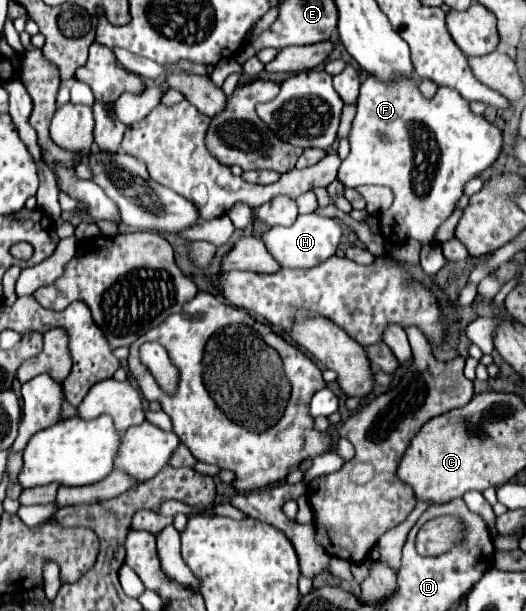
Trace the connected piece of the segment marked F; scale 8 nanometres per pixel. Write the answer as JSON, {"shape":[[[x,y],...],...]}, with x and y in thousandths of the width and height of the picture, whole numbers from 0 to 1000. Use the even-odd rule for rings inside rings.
{"shape":[[[702,123],[686,136],[679,188],[663,214],[667,250],[644,273],[644,296],[656,306],[663,306],[663,300],[679,300],[675,306],[705,300],[740,306],[747,313],[747,336],[721,352],[721,381],[732,391],[740,391],[743,398],[762,398],[778,391],[789,391],[800,401],[823,398],[831,375],[854,358],[873,326],[880,322],[888,296],[895,296],[945,264],[956,244],[956,218],[949,211],[903,211],[907,191],[914,188],[899,188],[892,169],[880,165],[880,159],[865,152],[865,146],[835,142],[823,162],[808,162],[797,152],[793,133],[755,133],[747,142],[736,142]],[[857,195],[873,198],[873,205],[884,195],[888,201],[899,198],[899,208],[857,208]]]}

